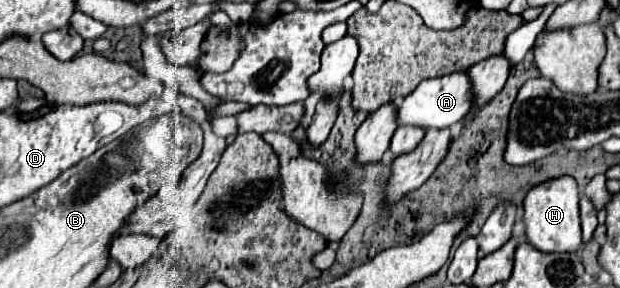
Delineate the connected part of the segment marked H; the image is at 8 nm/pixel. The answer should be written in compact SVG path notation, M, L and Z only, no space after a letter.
M569 176L535 184L523 200L523 224L527 242L541 252L575 252L581 244L579 224L579 190Z

